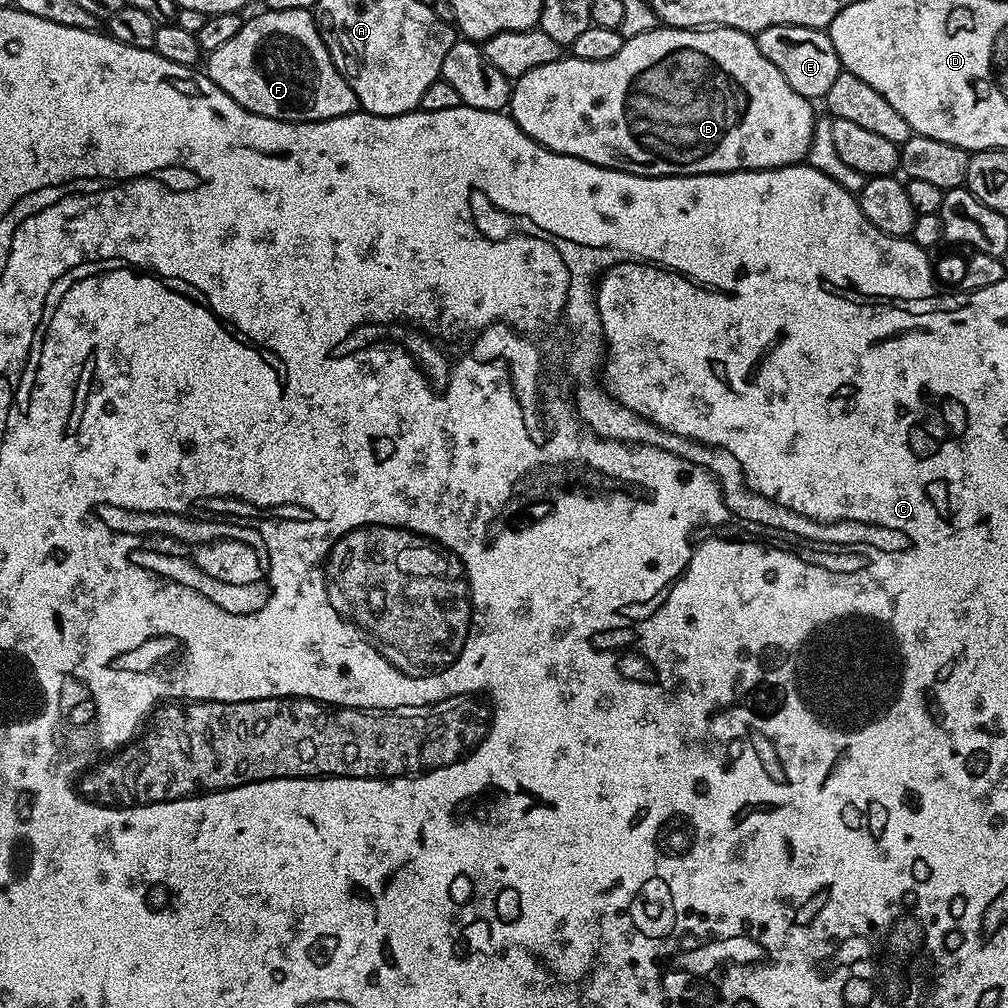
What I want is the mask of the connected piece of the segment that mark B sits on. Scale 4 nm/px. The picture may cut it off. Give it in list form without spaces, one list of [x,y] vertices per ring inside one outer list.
[[[657,26],[648,33],[625,40],[622,50],[618,50],[614,58],[602,58],[602,62],[586,62],[568,54],[554,62],[546,62],[546,66],[534,66],[534,70],[526,70],[526,74],[515,77],[507,111],[512,121],[530,138],[534,138],[534,142],[563,156],[582,158],[591,164],[617,168],[620,172],[629,172],[635,176],[709,176],[715,172],[761,172],[764,168],[781,168],[801,163],[812,149],[812,134],[818,123],[818,117],[812,108],[815,108],[813,101],[798,94],[798,90],[794,90],[794,86],[790,86],[790,82],[782,78],[778,66],[774,66],[774,62],[770,62],[770,58],[766,58],[762,50],[758,50],[753,33],[719,26]]]

